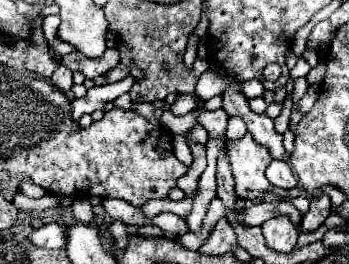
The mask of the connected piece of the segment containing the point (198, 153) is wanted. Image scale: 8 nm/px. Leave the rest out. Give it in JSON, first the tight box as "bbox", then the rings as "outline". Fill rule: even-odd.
{"bbox":[177,144,207,196],"outline":[[[189,144],[189,146],[193,150],[193,158],[195,160],[193,160],[189,172],[177,180],[177,186],[187,196],[195,196],[197,194],[197,186],[199,186],[199,178],[201,178],[203,170],[207,168],[207,160],[205,160],[205,146],[201,146],[201,144]]]}

